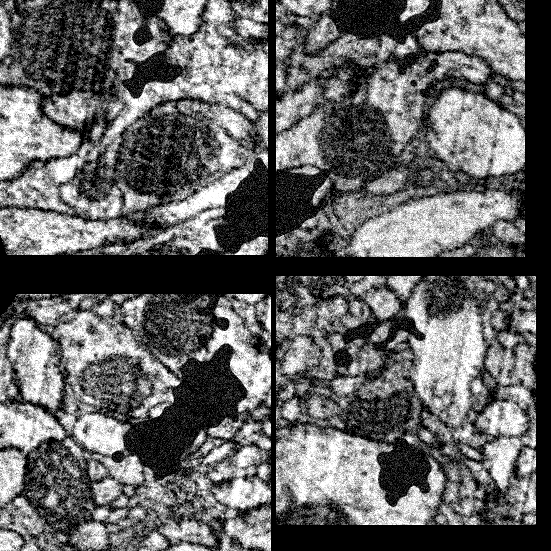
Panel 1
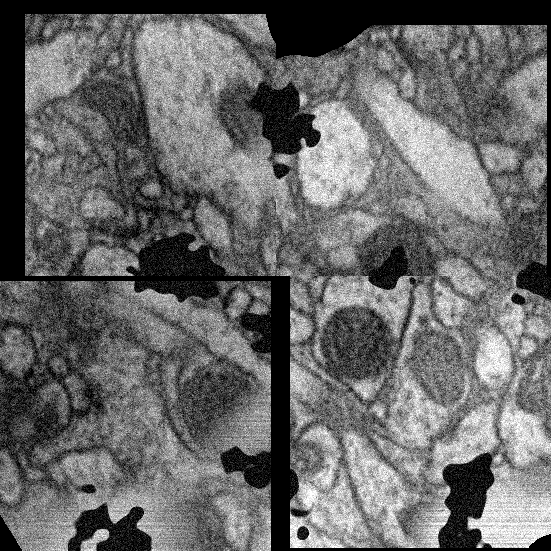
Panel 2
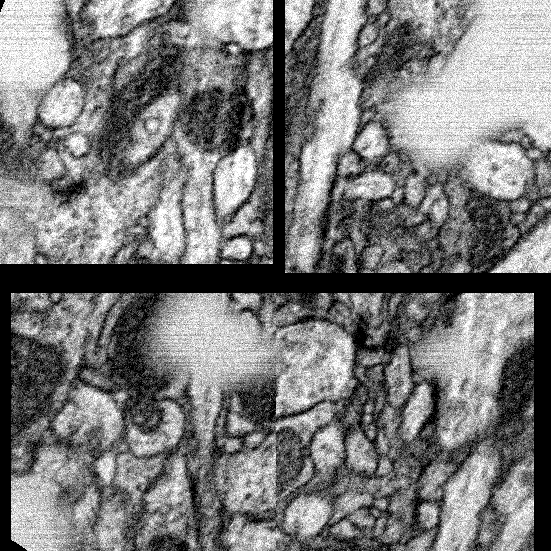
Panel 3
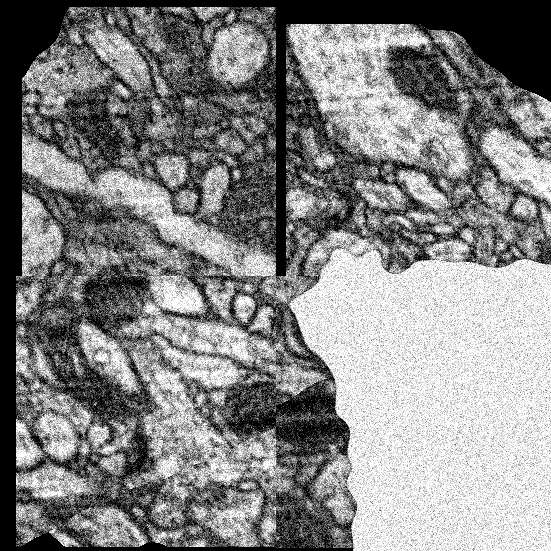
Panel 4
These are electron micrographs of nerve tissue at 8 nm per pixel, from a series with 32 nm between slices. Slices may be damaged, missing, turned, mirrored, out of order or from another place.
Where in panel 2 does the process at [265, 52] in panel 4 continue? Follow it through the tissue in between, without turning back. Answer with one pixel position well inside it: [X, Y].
[538, 93]

